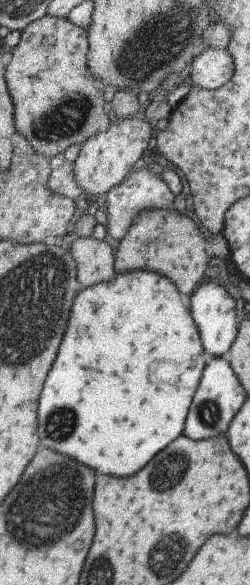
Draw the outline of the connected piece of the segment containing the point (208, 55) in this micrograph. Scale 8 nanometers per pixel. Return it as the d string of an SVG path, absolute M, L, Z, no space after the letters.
M207 46L198 50L187 70L190 86L215 90L229 82L234 71L231 56L225 52L225 48L218 46Z

